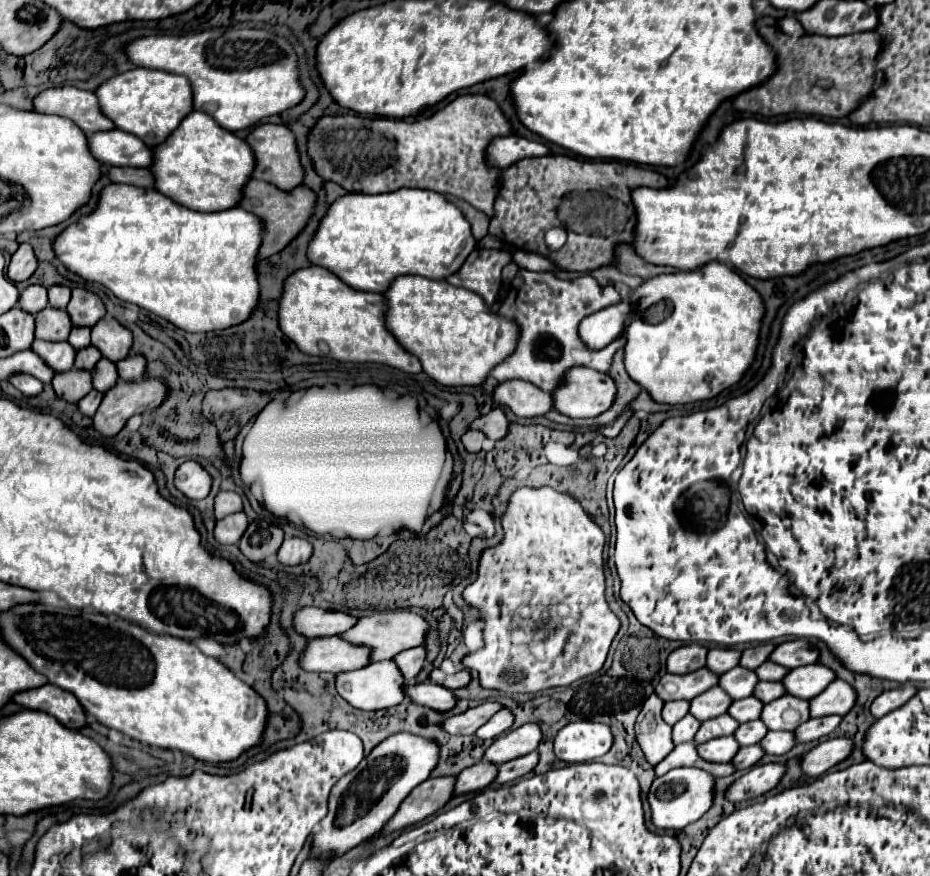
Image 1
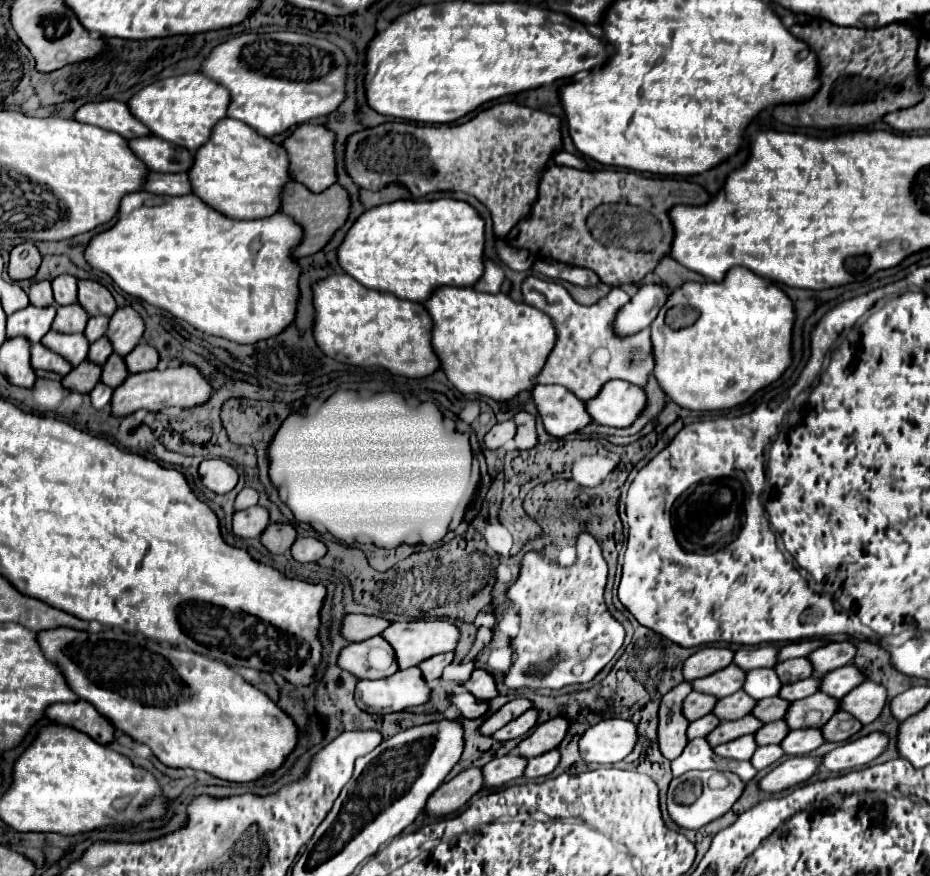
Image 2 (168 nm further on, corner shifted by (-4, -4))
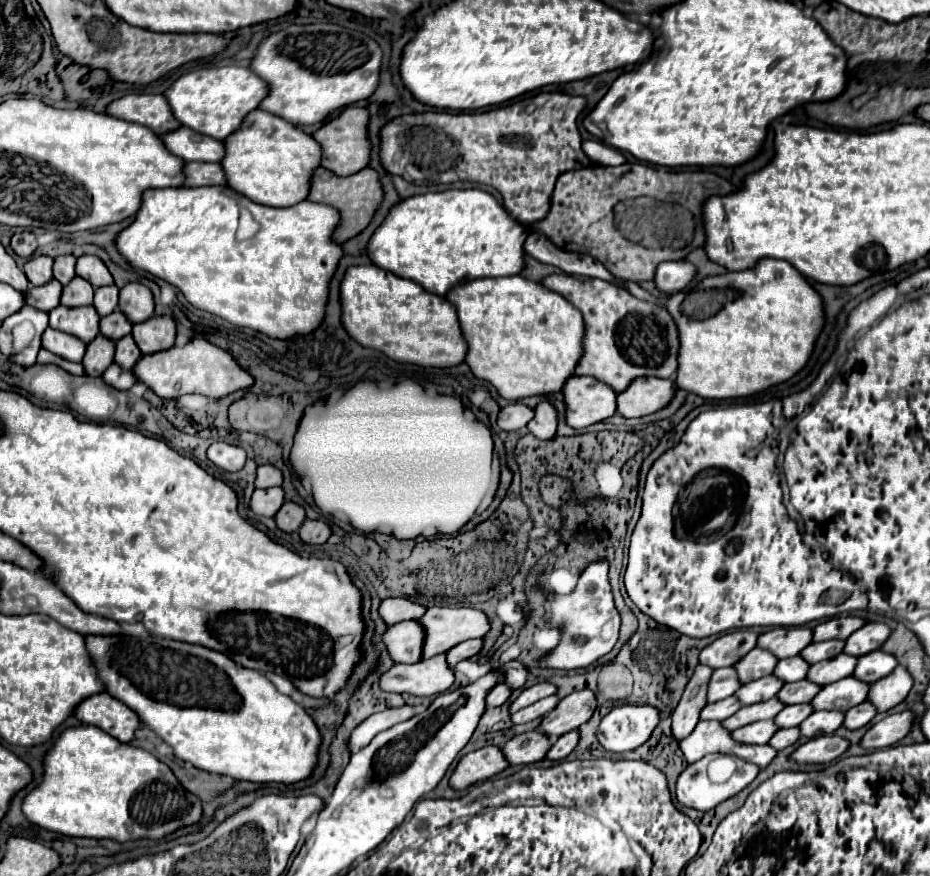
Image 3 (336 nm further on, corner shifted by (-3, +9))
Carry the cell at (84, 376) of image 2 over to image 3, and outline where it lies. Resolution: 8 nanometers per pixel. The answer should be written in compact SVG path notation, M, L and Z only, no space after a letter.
M97 336L93 342L87 344L87 352L83 356L83 368L87 376L101 376L107 366L113 364L115 344L103 336Z

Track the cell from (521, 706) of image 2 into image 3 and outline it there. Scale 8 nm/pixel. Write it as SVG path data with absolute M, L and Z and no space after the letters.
M541 682L541 684L535 684L535 686L523 688L521 694L511 702L509 712L513 714L513 712L517 712L517 710L521 710L521 708L525 708L525 706L541 700L541 698L547 698L547 696L555 694L555 690L557 690L557 688L555 688L553 684L549 684L549 682Z

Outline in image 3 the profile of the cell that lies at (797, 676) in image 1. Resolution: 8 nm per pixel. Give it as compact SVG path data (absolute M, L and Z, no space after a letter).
M875 650L875 652L863 654L857 658L853 678L861 680L861 682L873 682L873 680L887 676L889 670L895 666L897 666L897 662L895 662L895 658L891 658L891 654L883 654L881 650Z

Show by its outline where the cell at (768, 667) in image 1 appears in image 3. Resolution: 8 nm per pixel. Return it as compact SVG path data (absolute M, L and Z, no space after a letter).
M827 640L827 642L813 642L809 646L805 646L799 656L807 662L807 664L815 664L827 658L833 658L835 654L841 654L843 650L843 640Z

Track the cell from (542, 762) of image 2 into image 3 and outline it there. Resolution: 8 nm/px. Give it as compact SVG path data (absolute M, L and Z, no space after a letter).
M577 730L567 732L567 734L559 736L559 738L553 742L553 746L551 746L549 752L545 754L545 758L547 758L547 760L563 760L563 758L567 758L567 756L571 754L571 750L577 746L577 742L579 742L579 732L577 732Z

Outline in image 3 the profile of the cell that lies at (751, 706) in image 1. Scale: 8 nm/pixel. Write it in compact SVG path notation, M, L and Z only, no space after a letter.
M799 680L799 682L791 682L791 684L783 684L783 688L777 692L779 702L783 704L799 704L799 702L809 702L815 696L815 690L819 686L807 682L807 680Z

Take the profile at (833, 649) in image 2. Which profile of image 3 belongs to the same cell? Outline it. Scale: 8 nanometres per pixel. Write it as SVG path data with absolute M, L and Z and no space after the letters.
M869 622L865 626L861 626L859 630L855 630L843 646L843 652L849 656L863 656L871 650L877 650L883 642L883 638L887 638L889 634L889 626L881 624L881 622Z

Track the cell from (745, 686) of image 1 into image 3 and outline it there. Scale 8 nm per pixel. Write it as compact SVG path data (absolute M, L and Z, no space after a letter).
M795 656L795 658L785 658L785 660L779 660L775 670L773 670L773 676L779 678L781 682L797 682L797 680L803 680L803 674L807 674L807 662L803 662L803 658Z

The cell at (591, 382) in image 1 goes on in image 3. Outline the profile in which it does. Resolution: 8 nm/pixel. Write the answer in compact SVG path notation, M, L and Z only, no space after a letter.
M635 378L623 392L617 392L617 414L639 418L667 406L675 390L673 380Z

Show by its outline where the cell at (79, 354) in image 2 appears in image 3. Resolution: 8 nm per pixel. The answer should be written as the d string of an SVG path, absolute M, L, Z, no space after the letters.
M57 306L49 312L49 326L89 344L99 334L99 316L93 306L65 308Z

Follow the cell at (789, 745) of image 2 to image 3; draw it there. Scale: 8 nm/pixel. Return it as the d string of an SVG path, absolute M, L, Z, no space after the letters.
M823 710L823 712L813 712L811 716L807 716L799 724L799 730L801 730L803 738L811 740L811 738L817 738L817 736L835 732L841 724L843 724L843 712L837 712L837 710L827 712L827 710Z

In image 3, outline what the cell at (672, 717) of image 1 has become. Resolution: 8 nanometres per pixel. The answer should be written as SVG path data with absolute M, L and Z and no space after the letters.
M717 668L711 674L709 686L707 686L707 702L717 702L723 698L733 696L733 692L739 688L739 680L735 678L733 668Z

